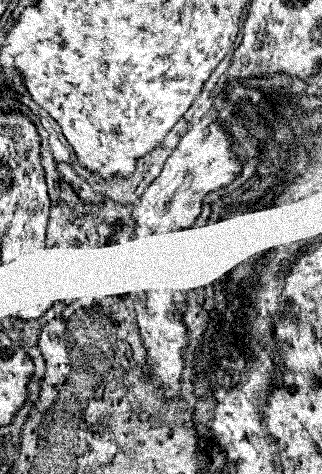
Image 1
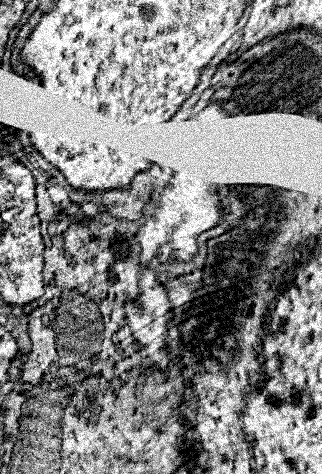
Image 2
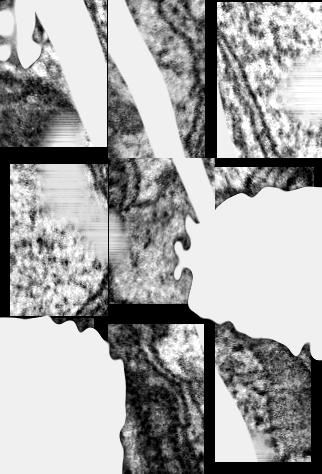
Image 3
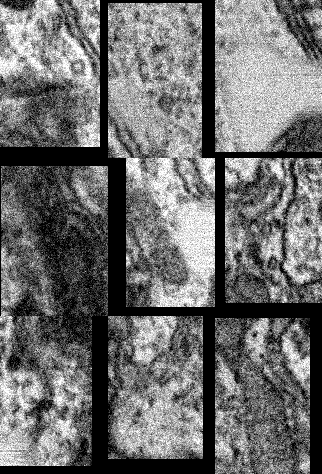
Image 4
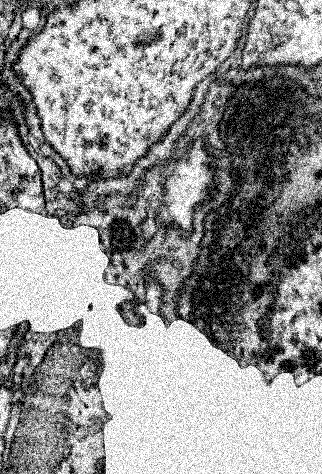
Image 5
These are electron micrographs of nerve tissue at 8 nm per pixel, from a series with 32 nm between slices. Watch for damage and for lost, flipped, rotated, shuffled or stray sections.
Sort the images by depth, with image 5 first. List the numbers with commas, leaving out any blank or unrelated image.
5, 2, 1, 3, 4

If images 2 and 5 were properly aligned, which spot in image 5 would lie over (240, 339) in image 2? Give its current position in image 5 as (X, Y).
(247, 320)

